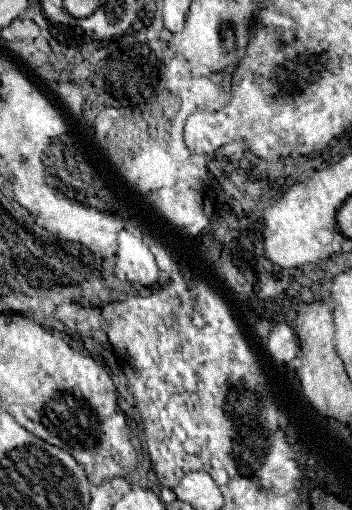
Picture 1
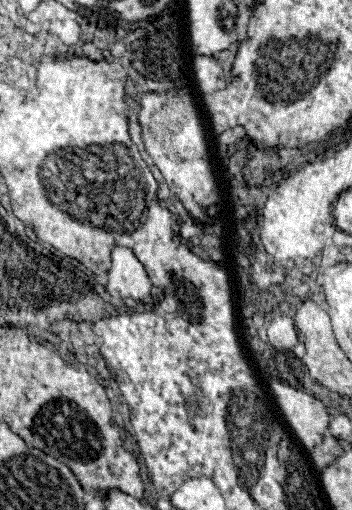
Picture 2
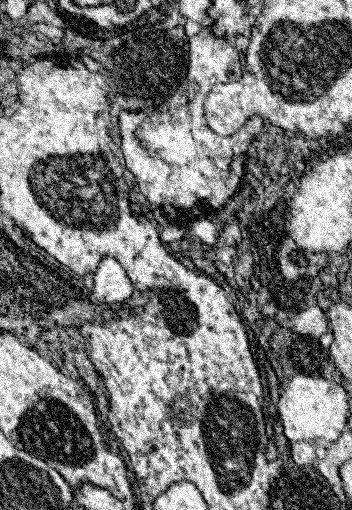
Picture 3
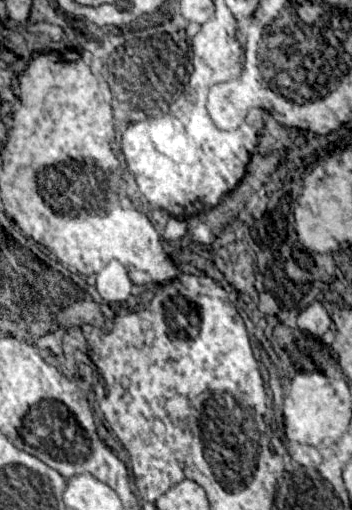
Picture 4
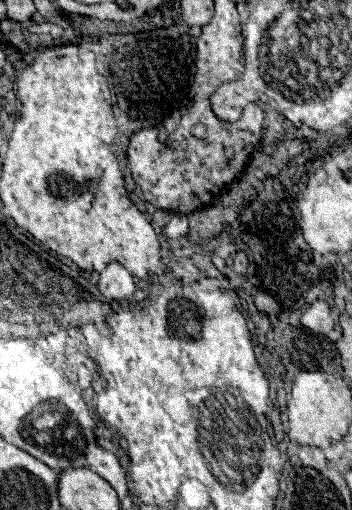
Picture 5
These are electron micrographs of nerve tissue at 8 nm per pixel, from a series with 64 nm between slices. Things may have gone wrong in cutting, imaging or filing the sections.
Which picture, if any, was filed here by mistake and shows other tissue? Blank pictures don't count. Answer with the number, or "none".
none

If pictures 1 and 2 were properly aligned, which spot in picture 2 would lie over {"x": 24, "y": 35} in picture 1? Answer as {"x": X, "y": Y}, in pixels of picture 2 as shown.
{"x": 51, "y": 18}

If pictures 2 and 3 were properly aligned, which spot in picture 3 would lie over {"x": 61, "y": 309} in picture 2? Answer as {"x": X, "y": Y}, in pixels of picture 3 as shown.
{"x": 49, "y": 313}

